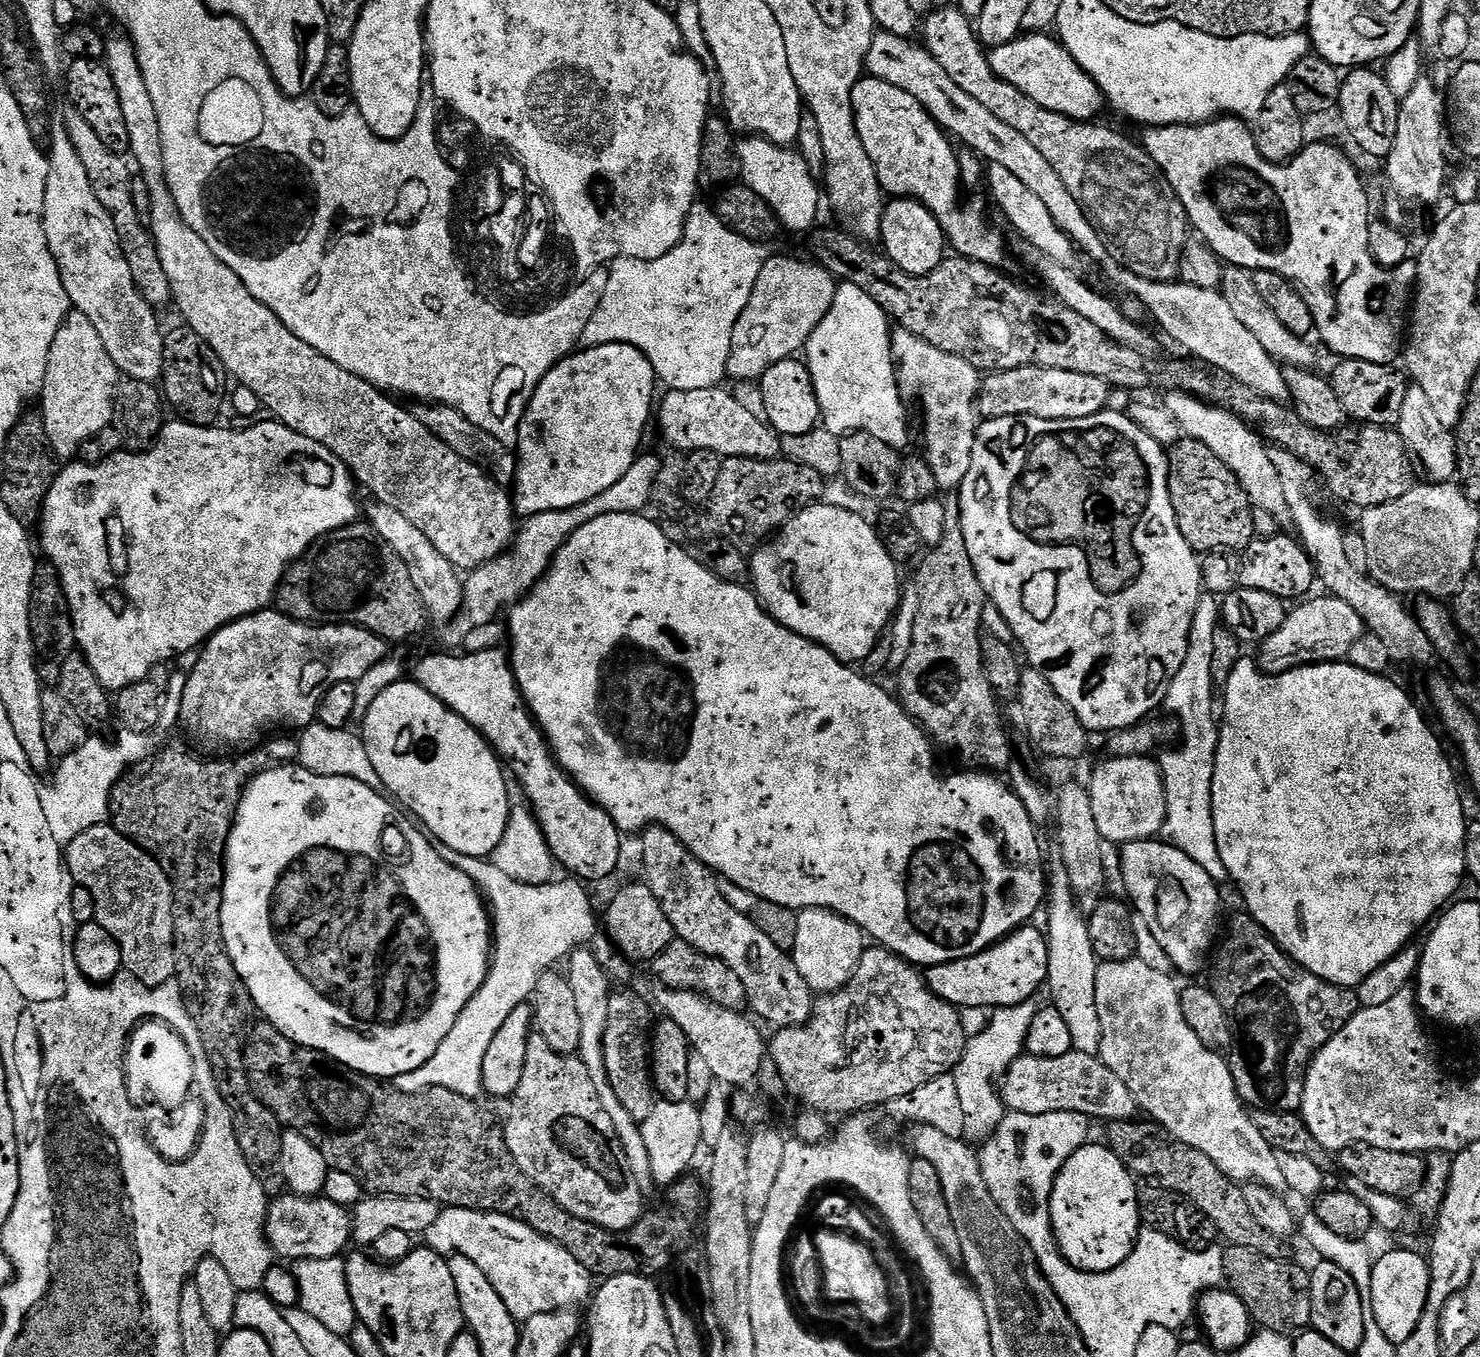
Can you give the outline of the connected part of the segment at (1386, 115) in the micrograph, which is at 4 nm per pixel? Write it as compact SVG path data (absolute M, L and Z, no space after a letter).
M1371 67L1351 69L1340 81L1338 113L1348 136L1368 156L1387 158L1394 146L1394 134L1398 134L1398 110L1400 101L1394 98L1383 75Z

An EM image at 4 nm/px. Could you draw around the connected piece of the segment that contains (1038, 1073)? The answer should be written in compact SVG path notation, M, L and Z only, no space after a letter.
M1075 1050L1061 1057L1036 1057L1021 1054L998 1081L1000 1100L1008 1112L1018 1114L1058 1114L1073 1112L1093 1121L1131 1120L1138 1109L1134 1094L1126 1090L1126 1082L1104 1065L1099 1056L1082 1054Z

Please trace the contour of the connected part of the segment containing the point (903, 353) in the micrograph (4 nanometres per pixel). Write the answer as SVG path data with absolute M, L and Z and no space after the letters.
M896 326L892 328L892 358L896 362L896 381L900 387L901 396L909 401L917 400L924 411L924 461L934 470L937 489L952 488L958 490L970 471L970 454L974 450L978 413L976 399L980 396L982 374L970 362L958 358L954 354L946 354L938 350L938 346L930 346L930 342L922 342L910 330Z

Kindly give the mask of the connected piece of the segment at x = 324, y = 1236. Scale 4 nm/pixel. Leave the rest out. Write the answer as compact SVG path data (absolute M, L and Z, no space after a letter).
M283 1194L268 1205L268 1216L264 1219L264 1239L272 1247L273 1253L289 1262L297 1260L313 1260L314 1258L330 1258L340 1256L349 1247L352 1240L352 1214L349 1209L338 1206L338 1202L330 1202L323 1198L309 1198L295 1194Z

